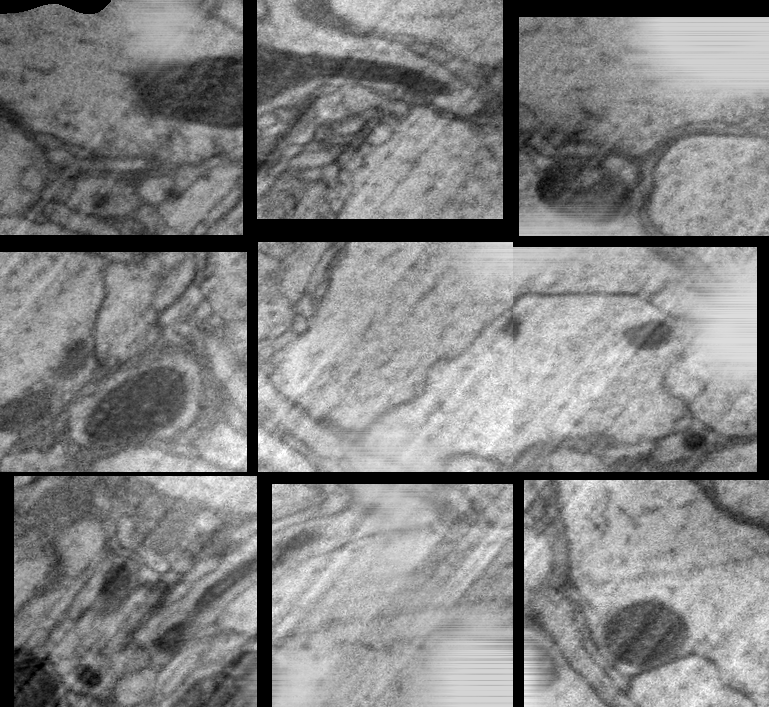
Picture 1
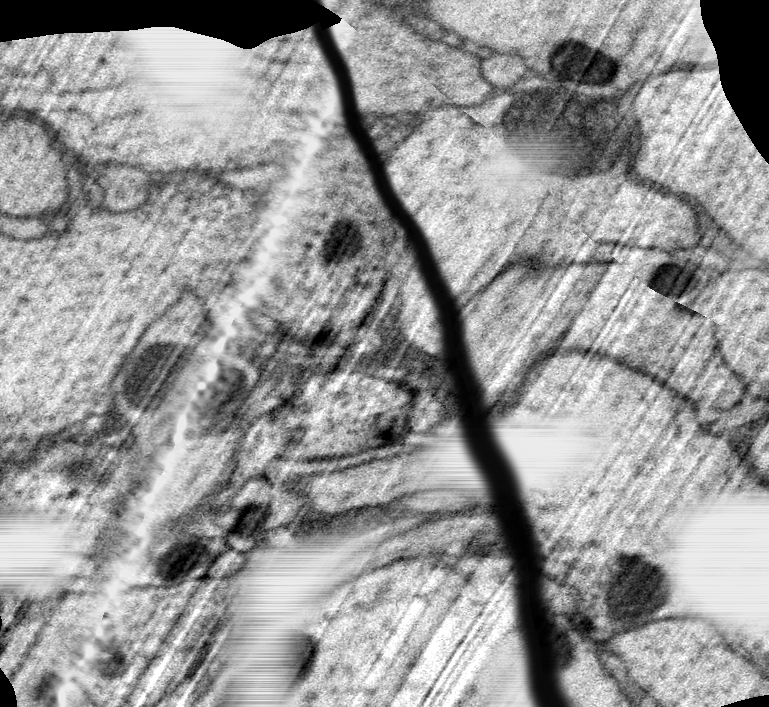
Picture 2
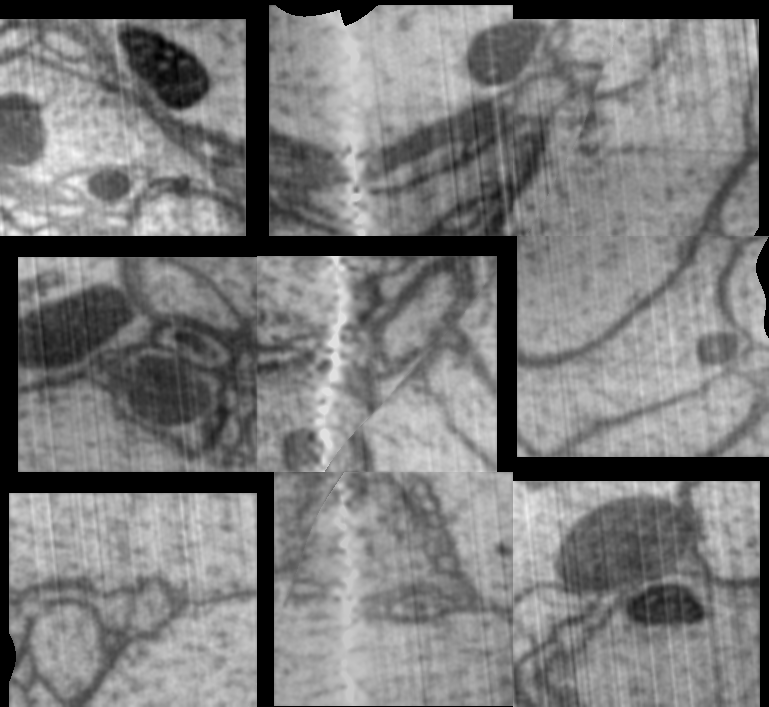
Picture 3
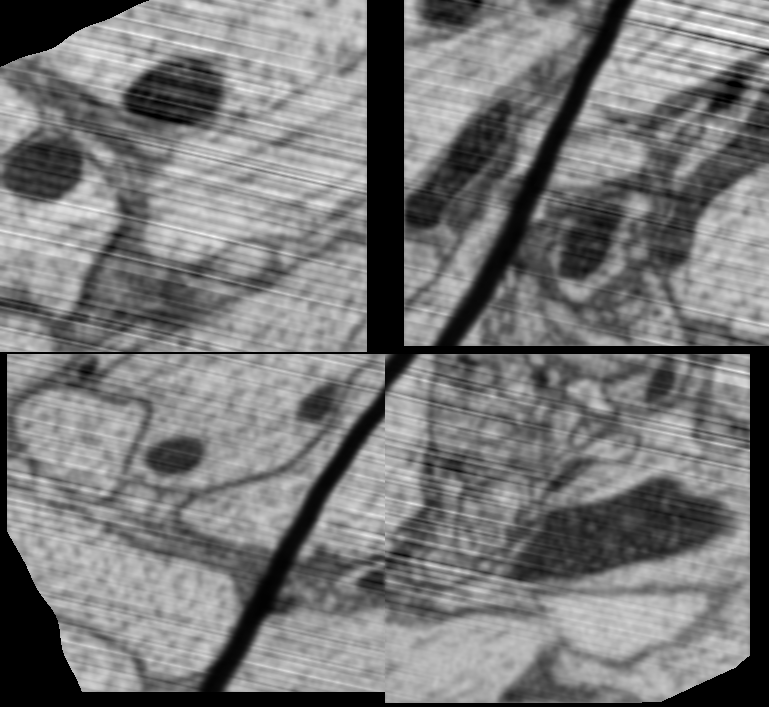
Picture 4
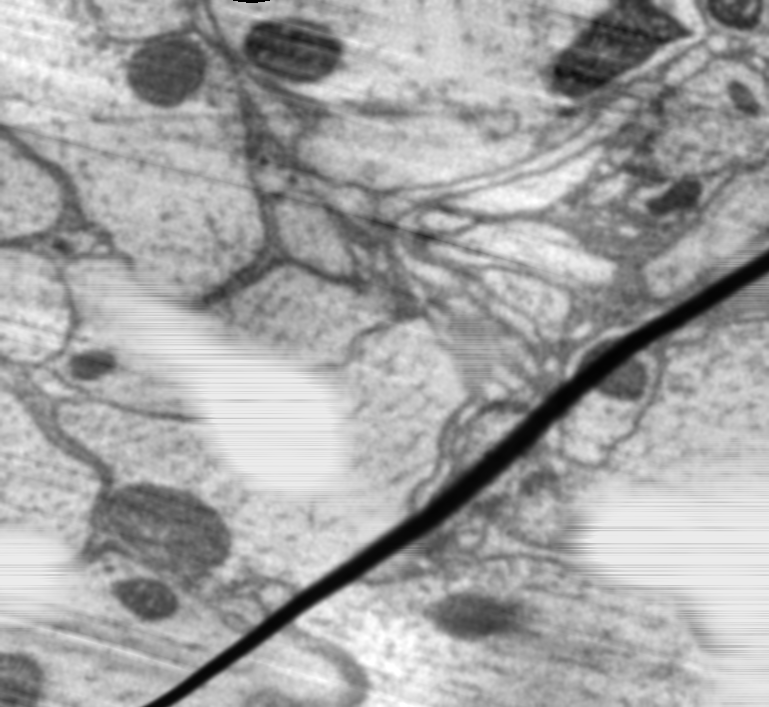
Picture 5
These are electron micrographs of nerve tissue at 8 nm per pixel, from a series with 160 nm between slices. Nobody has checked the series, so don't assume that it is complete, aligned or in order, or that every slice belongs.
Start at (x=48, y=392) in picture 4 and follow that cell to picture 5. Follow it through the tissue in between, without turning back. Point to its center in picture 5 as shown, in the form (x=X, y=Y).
(x=23, y=304)

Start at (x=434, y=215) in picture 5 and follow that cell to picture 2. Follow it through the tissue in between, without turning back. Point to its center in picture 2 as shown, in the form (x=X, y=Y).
(x=438, y=499)

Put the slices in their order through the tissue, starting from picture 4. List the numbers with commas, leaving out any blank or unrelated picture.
4, 1, 5, 2, 3

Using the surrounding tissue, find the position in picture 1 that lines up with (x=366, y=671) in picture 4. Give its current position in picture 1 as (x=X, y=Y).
(x=491, y=14)

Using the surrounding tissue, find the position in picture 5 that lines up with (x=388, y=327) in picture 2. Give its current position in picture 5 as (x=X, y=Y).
(x=440, y=397)

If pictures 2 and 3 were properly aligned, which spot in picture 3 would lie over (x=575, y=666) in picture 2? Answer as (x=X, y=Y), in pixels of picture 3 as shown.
(x=528, y=26)

